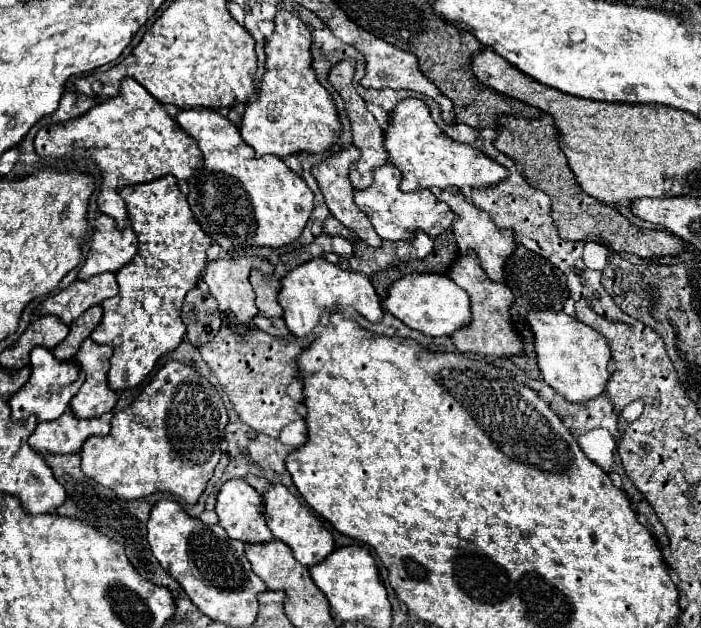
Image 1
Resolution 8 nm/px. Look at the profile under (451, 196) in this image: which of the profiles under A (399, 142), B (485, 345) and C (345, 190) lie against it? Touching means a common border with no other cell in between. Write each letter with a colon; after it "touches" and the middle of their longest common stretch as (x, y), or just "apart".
A: touches (451, 186)
B: touches (482, 266)
C: apart

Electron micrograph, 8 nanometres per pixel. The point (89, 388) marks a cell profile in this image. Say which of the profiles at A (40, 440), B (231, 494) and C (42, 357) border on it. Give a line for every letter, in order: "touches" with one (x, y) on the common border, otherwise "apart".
A: touches (83, 418)
B: apart
C: touches (83, 381)

